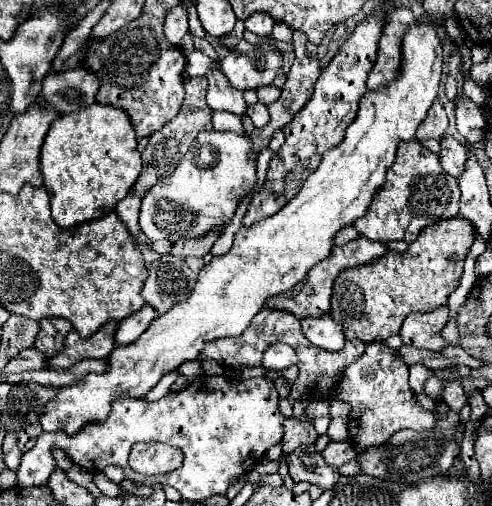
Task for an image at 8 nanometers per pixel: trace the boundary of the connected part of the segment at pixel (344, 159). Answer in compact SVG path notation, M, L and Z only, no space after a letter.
M417 23L417 27L409 29L403 39L403 65L401 65L399 77L393 83L389 83L385 89L365 93L365 97L359 103L355 121L347 127L345 139L337 147L323 153L319 169L305 179L301 191L275 215L271 215L251 227L241 227L235 233L231 251L221 257L213 257L201 269L197 285L187 301L177 303L165 315L159 315L157 319L153 319L149 329L135 343L121 345L111 351L111 355L109 355L111 369L105 375L89 373L83 381L61 389L61 393L53 401L47 403L45 411L39 417L43 431L65 429L69 435L73 435L75 431L79 431L83 425L87 425L91 421L103 421L107 417L107 413L111 411L111 403L115 399L145 397L145 393L157 385L161 375L177 369L185 361L197 359L207 341L215 341L221 337L239 337L247 329L247 325L251 325L253 317L263 309L265 301L271 295L283 293L283 291L291 289L295 283L299 283L315 263L319 263L321 259L325 259L331 253L333 235L341 227L351 225L355 219L359 219L369 209L371 197L385 183L385 171L395 161L397 143L409 141L415 137L415 129L417 129L419 121L425 119L429 107L433 105L433 101L437 97L437 89L439 89L441 69L443 69L443 53L441 53L441 43L437 39L437 33L429 25Z

